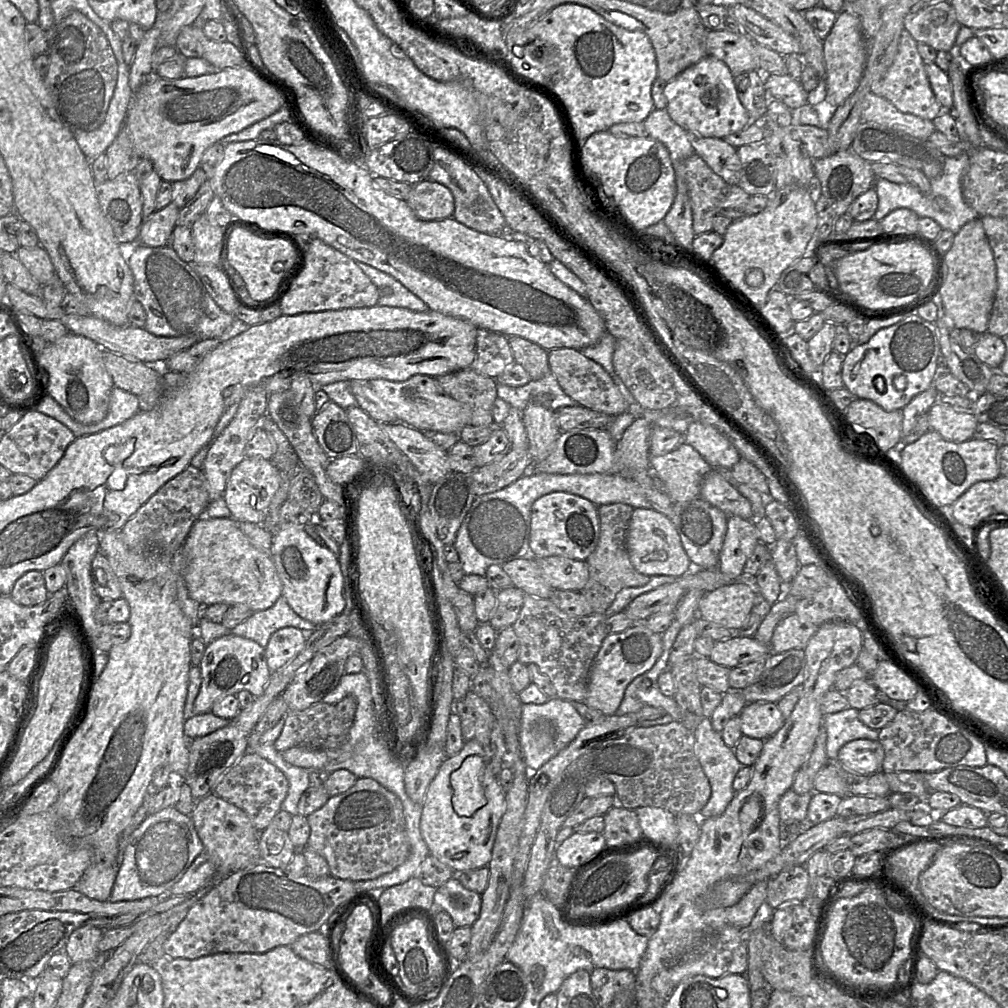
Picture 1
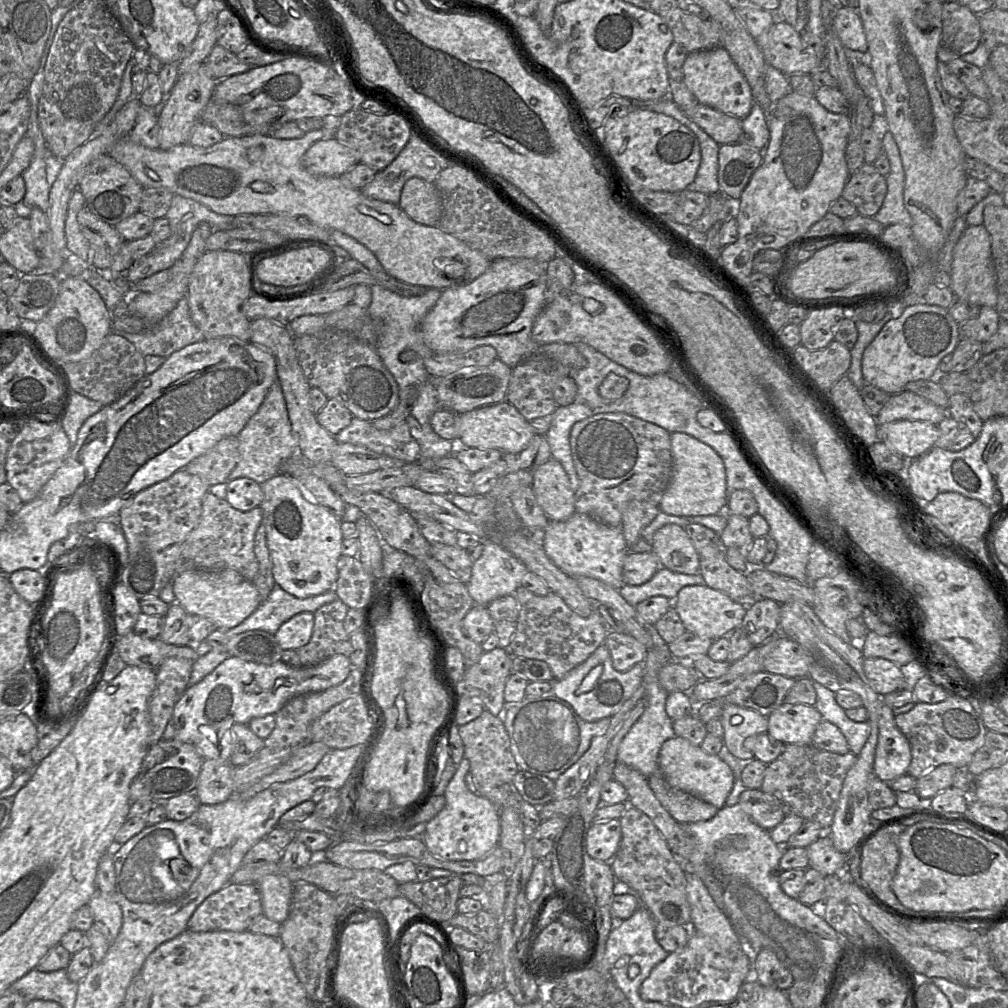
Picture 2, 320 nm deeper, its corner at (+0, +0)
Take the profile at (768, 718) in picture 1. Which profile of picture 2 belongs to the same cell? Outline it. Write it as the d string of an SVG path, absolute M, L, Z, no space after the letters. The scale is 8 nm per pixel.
M784 703L767 719L767 734L784 744L798 745L810 745L817 726L823 720L814 706Z

